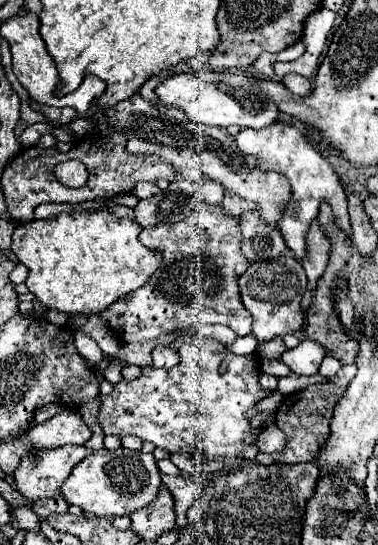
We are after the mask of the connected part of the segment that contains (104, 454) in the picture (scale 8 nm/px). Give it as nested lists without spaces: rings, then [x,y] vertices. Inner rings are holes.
[[[100,449],[98,453],[86,455],[62,483],[62,495],[70,505],[82,507],[86,513],[96,517],[118,517],[130,515],[134,509],[150,505],[162,487],[160,471],[152,453],[130,451],[130,449]]]

